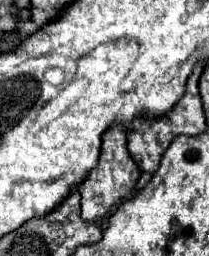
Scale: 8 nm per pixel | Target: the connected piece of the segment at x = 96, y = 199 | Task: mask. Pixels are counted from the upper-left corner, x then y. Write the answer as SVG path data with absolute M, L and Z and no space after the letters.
M112 126L102 136L102 152L98 166L88 174L88 178L78 188L82 196L82 220L98 222L102 216L106 216L116 204L120 204L120 200L130 196L140 174L142 172L138 170L138 166L134 164L134 160L126 150L126 130L122 126Z

